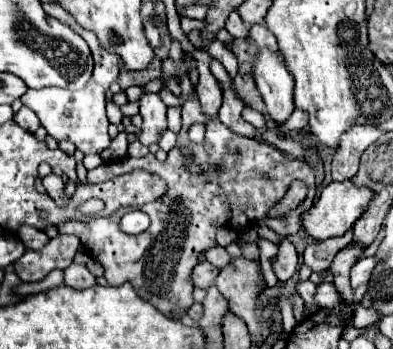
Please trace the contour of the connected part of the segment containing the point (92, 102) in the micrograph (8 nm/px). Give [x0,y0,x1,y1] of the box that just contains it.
[21,30,121,156]

